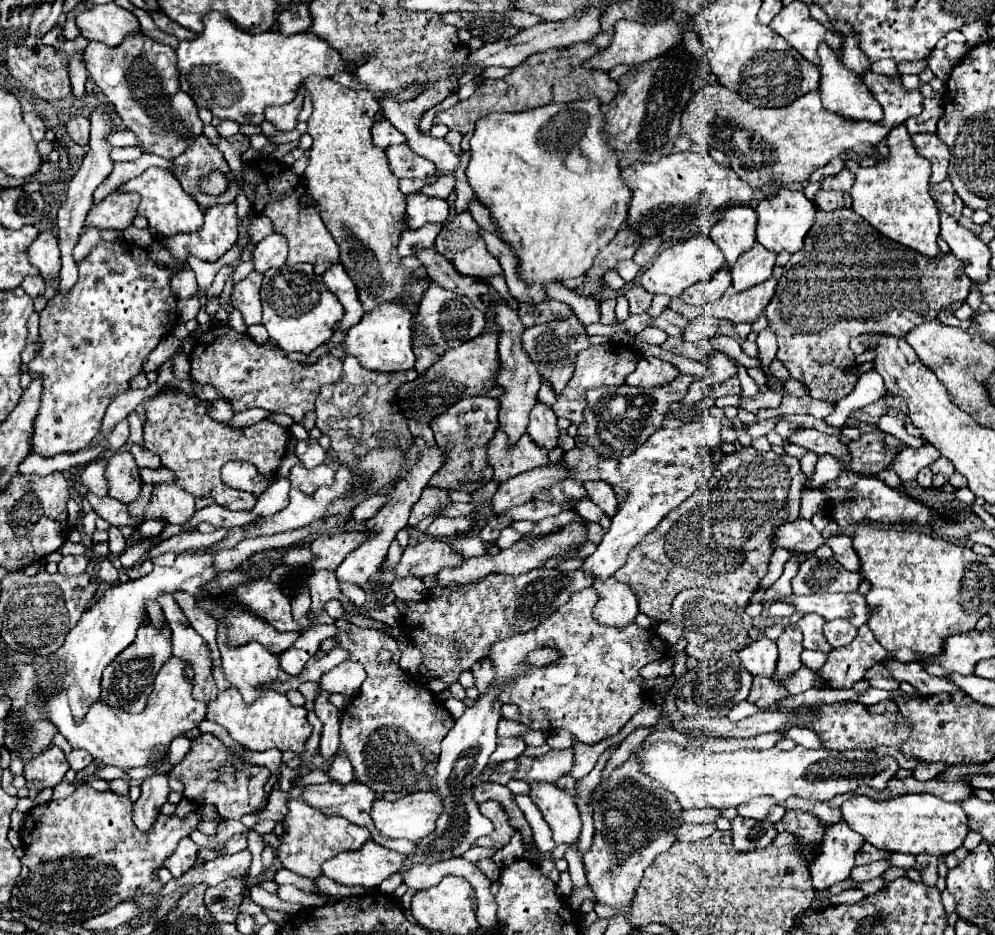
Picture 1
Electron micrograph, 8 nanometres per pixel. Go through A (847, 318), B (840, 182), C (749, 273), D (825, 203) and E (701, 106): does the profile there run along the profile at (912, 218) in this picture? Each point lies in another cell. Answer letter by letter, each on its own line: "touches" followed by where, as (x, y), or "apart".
A: touches (889, 238)
B: touches (854, 178)
C: apart
D: touches (851, 199)
E: touches (892, 129)

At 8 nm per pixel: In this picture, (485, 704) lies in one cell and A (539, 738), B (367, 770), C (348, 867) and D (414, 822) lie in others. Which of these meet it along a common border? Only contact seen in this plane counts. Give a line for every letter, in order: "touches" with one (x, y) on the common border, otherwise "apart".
A: apart
B: touches (439, 754)
C: touches (402, 863)
D: touches (438, 815)

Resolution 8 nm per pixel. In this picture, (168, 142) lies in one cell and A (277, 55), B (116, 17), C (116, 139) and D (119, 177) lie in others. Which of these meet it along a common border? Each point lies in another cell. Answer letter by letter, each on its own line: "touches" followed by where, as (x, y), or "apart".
A: touches (180, 83)
B: touches (116, 45)
C: touches (134, 135)
D: touches (158, 155)

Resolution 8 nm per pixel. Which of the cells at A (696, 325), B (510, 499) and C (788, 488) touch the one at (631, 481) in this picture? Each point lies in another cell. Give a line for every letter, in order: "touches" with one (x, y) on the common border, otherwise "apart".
A: apart
B: touches (567, 470)
C: touches (667, 514)

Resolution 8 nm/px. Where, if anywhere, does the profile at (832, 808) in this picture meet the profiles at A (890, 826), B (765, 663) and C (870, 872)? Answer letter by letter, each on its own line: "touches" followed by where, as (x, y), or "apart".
A: touches (841, 811)
B: apart
C: apart

